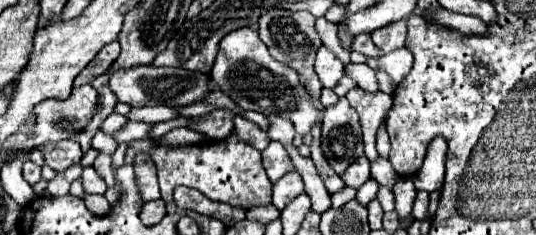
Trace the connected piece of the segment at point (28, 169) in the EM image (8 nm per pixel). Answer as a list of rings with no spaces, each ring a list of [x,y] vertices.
[[[26,161],[26,163],[22,165],[22,175],[24,175],[24,179],[26,179],[30,185],[34,185],[34,183],[40,181],[40,167],[38,167],[36,163],[32,163],[32,161]]]

